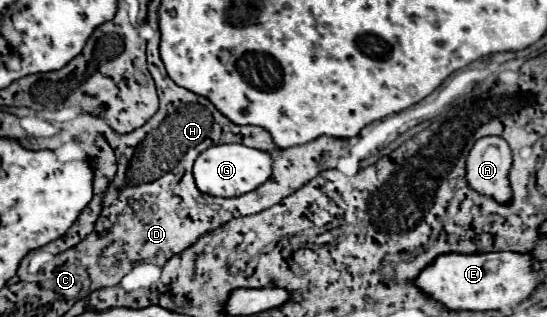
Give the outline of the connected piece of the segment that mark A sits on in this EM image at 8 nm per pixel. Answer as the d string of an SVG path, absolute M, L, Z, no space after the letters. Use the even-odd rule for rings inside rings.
M502 136L480 138L466 160L466 182L472 190L488 196L500 204L512 198L508 172L512 166L512 152Z

